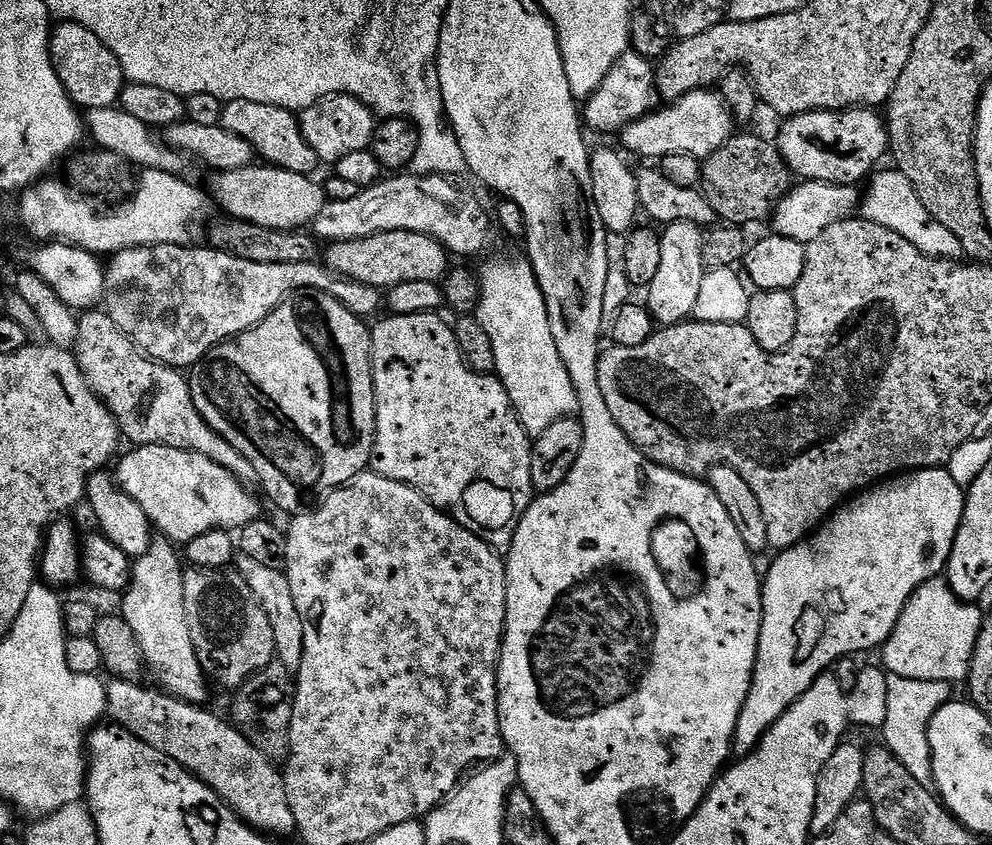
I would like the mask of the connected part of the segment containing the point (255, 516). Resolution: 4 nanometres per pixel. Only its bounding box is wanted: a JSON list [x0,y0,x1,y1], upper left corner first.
[114,446,261,546]

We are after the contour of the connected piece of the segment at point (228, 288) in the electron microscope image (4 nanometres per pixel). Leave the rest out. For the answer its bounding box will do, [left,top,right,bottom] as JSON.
[102,244,382,370]

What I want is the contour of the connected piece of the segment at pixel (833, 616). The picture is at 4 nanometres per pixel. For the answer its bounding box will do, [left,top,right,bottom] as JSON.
[730,467,965,758]

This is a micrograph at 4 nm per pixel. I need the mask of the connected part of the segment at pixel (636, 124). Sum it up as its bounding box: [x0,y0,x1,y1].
[619,88,734,162]

